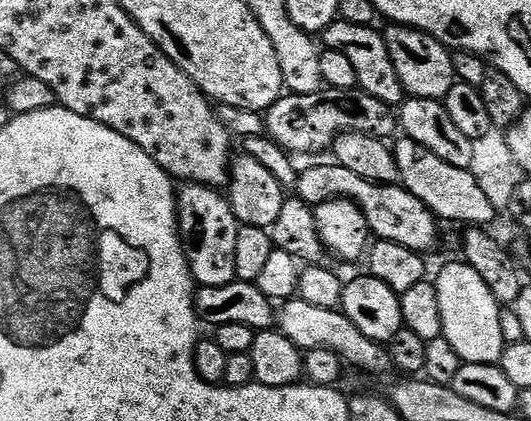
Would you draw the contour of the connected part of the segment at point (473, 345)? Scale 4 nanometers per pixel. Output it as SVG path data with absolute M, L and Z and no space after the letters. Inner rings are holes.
M459 262L459 265L447 264L440 270L439 277L434 277L433 283L437 290L437 302L441 302L442 336L447 339L449 346L457 350L457 354L465 364L498 364L505 347L499 317L501 306L493 298L489 286L485 286L481 274L477 274L473 266L465 262Z

